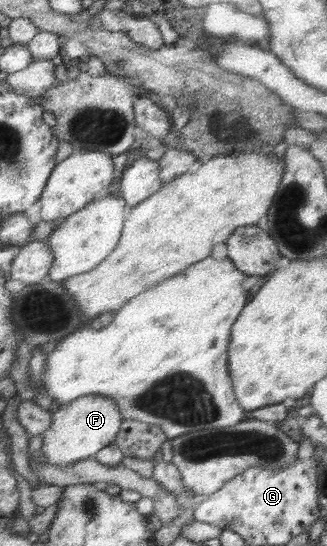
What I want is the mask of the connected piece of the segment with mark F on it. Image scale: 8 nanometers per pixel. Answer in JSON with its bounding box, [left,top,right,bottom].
[39,395,125,467]

